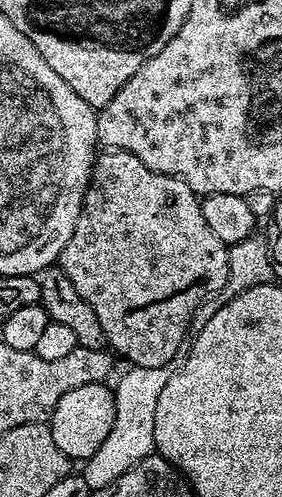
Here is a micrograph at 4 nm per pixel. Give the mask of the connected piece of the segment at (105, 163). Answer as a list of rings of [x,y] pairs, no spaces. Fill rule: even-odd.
[[[105,149],[103,152],[97,153],[96,160],[92,163],[92,178],[89,180],[88,190],[84,194],[78,224],[74,224],[74,236],[70,236],[66,248],[60,253],[58,265],[66,272],[66,276],[70,276],[70,284],[74,284],[78,296],[82,296],[82,300],[86,300],[86,304],[90,304],[90,308],[94,308],[94,316],[98,316],[98,324],[102,324],[102,332],[106,332],[108,337],[108,346],[117,355],[120,353],[122,357],[129,358],[132,366],[158,368],[169,365],[173,361],[171,358],[176,353],[178,353],[177,355],[181,353],[190,334],[192,317],[201,302],[211,299],[216,296],[212,294],[218,293],[219,290],[223,291],[227,287],[228,247],[222,240],[218,240],[218,236],[214,236],[214,232],[210,232],[210,224],[206,224],[206,216],[202,216],[200,203],[201,199],[198,195],[182,180],[146,168],[146,164],[142,164],[142,160],[138,160],[138,156],[130,156],[130,152],[125,150]]]

